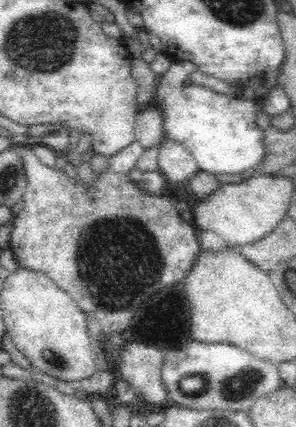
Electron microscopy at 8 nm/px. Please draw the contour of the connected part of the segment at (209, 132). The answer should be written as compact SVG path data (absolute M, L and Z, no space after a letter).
M175 61L153 82L149 106L153 105L161 116L164 139L187 150L200 169L217 175L260 174L255 164L261 157L262 130L254 119L262 106L250 99L236 99L192 83L188 75L193 70L192 63Z

